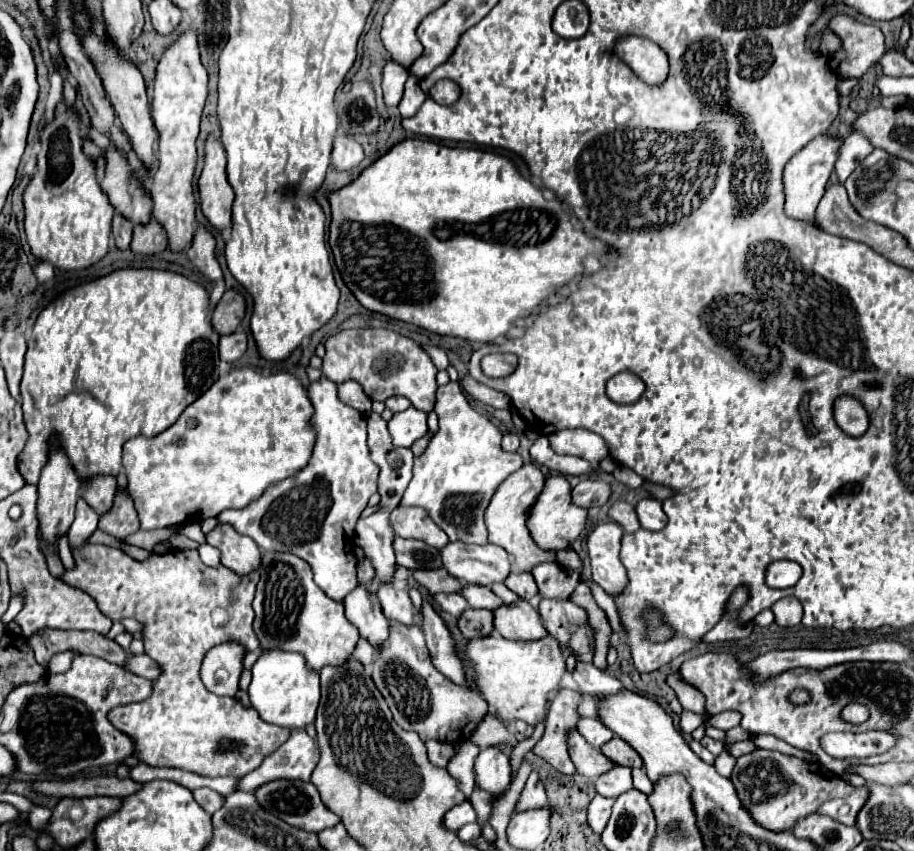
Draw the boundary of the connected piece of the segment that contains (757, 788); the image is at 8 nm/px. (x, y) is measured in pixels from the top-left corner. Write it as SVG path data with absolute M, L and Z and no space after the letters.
M756 749L736 759L736 767L730 775L734 789L746 805L746 811L758 825L770 831L792 831L792 827L810 813L822 813L844 825L856 825L858 809L866 805L868 787L854 787L842 777L830 773L814 761L788 757L778 751Z

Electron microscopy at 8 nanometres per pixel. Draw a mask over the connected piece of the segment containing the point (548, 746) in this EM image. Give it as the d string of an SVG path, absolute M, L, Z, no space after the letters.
M560 689L560 693L554 697L550 713L546 717L546 729L542 739L534 745L534 753L538 757L542 757L544 761L548 761L556 771L562 773L564 767L564 775L576 773L568 751L566 751L566 733L568 729L576 727L576 721L580 719L576 713L576 705L578 705L580 693L570 691L570 689Z

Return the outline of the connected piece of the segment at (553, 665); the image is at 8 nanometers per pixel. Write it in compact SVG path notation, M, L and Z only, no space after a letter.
M494 635L480 637L480 639L472 639L466 643L464 655L472 663L474 685L482 691L484 701L492 707L492 713L500 723L510 723L510 721L520 719L524 723L536 725L538 721L542 721L546 715L548 695L550 695L550 691L554 691L558 687L560 677L566 673L566 657L560 651L558 641L552 637L542 637L536 641L508 641L500 635L498 635L498 639Z

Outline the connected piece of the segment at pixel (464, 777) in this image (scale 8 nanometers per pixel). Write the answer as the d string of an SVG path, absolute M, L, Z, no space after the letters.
M464 743L462 747L456 747L456 755L448 763L448 773L458 781L458 789L464 793L466 799L470 799L474 789L474 759L480 753L480 747L474 743Z

